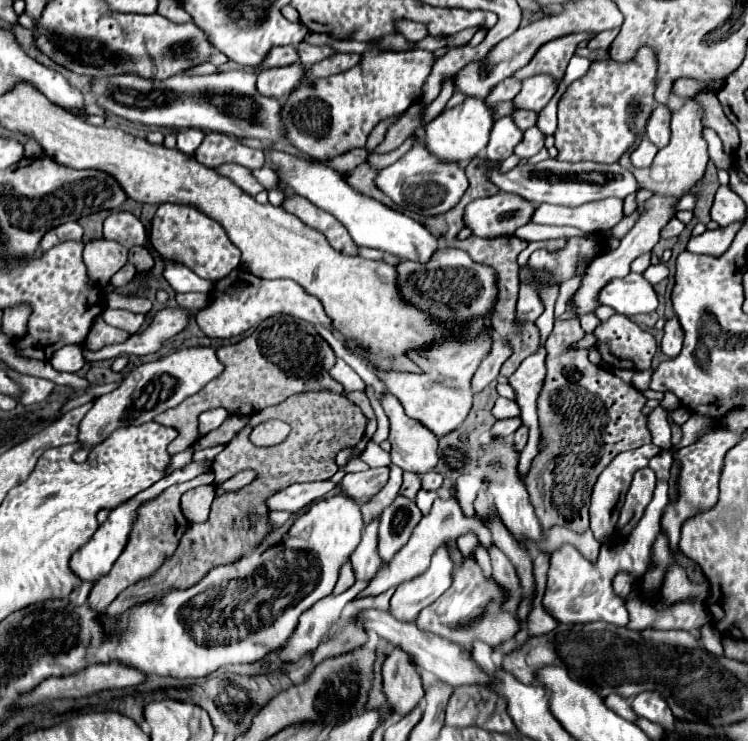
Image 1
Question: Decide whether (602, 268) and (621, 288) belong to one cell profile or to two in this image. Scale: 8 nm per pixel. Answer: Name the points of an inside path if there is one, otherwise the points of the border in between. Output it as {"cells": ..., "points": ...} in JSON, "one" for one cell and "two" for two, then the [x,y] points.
{"cells":"two","points":[[600,306],[596,302],[596,294],[599,294],[599,291],[609,281],[611,281],[611,279],[626,277],[630,272]]}

